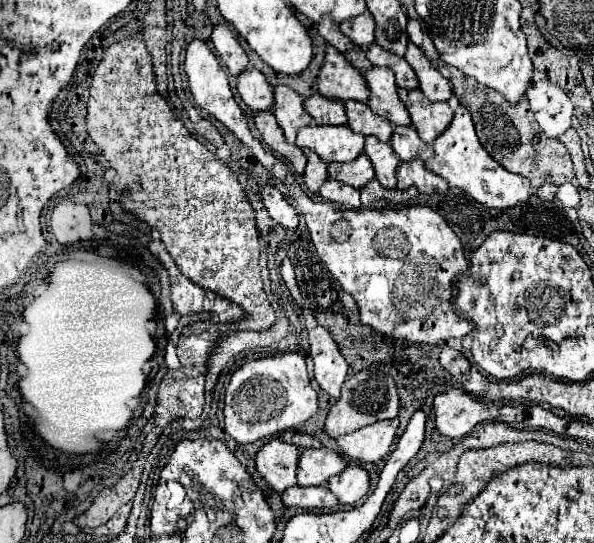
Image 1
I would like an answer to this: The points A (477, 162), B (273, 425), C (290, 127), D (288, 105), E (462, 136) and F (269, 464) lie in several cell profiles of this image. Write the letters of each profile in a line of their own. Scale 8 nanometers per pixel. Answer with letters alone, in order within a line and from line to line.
A E
B
C D
F

